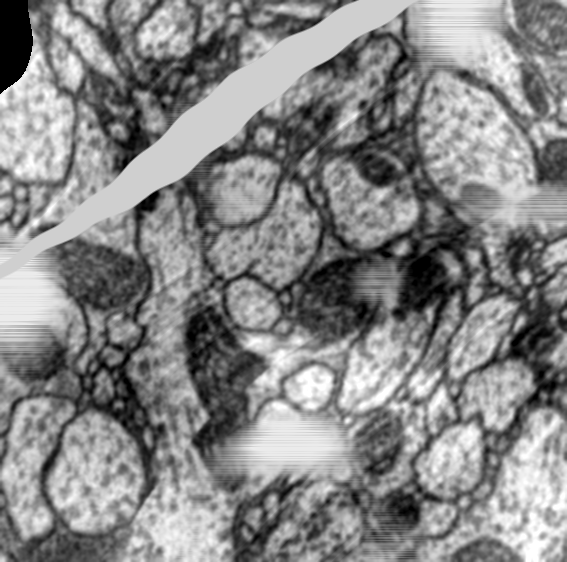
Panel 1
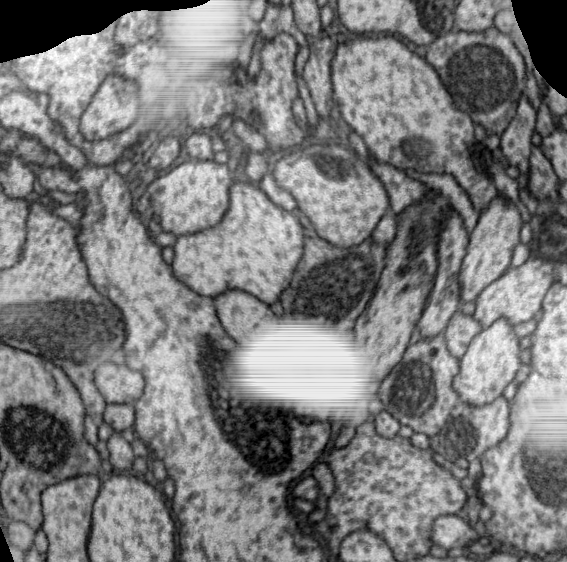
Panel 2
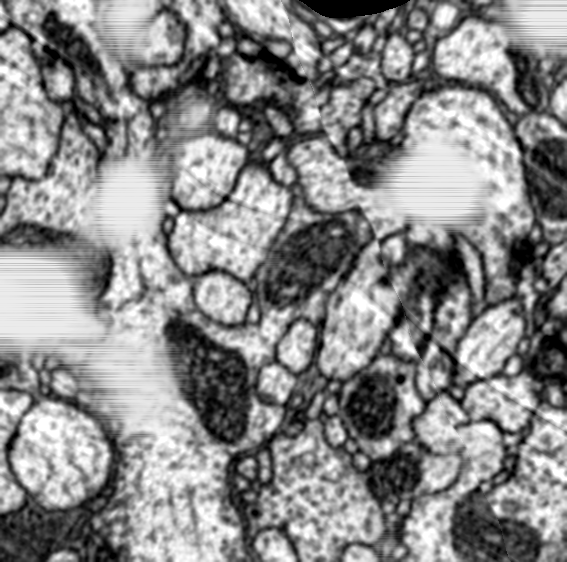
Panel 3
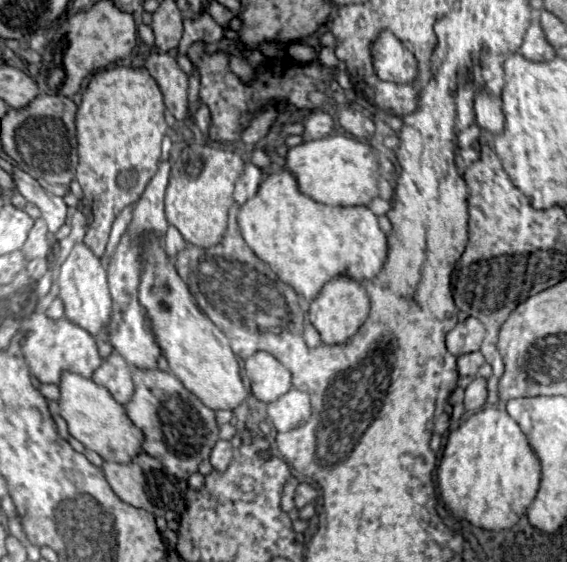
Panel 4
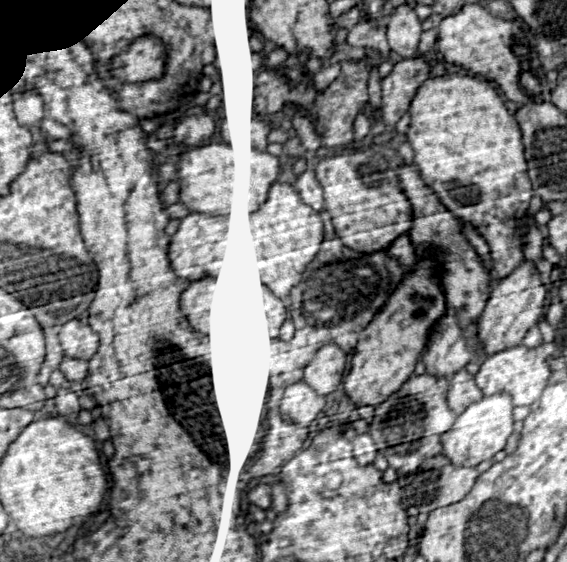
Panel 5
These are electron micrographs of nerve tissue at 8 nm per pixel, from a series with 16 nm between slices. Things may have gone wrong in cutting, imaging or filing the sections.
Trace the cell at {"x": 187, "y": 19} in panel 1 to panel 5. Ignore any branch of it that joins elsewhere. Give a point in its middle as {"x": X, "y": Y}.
{"x": 142, "y": 61}

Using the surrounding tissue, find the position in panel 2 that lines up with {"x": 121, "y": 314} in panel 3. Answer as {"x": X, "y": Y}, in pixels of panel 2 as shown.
{"x": 151, "y": 357}

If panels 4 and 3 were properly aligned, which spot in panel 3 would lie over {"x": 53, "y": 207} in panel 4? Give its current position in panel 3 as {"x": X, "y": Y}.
{"x": 559, "y": 258}

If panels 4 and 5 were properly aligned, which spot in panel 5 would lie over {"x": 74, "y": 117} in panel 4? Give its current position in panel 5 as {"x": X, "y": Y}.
{"x": 520, "y": 127}

